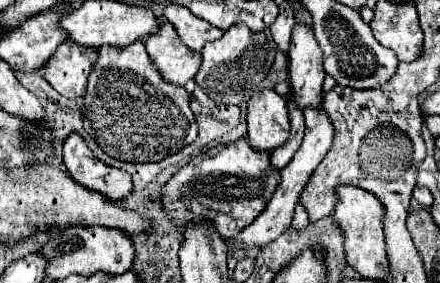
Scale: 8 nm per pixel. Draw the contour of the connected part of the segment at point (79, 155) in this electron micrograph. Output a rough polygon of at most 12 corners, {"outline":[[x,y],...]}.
{"outline":[[80,134],[64,140],[64,166],[108,200],[132,192],[128,172],[102,164]]}

